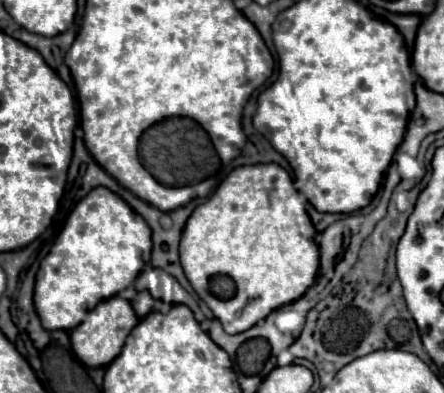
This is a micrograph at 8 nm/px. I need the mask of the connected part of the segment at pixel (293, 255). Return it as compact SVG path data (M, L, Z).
M265 163L265 165L245 165L245 167L237 167L233 169L225 179L223 183L217 187L217 191L205 201L201 203L193 213L191 217L187 219L187 225L183 229L183 237L181 237L181 247L179 247L179 255L181 255L181 265L183 265L183 271L191 283L191 287L195 289L195 293L207 303L207 307L213 311L213 315L221 321L223 329L229 333L229 335L235 335L235 333L241 333L241 331L247 331L249 327L253 327L257 321L265 319L271 311L283 307L283 305L289 305L293 301L297 301L311 285L313 281L316 281L317 275L319 275L319 247L318 244L313 241L317 231L299 199L299 193L297 189L293 187L293 181L291 181L291 175L275 165L275 163Z

